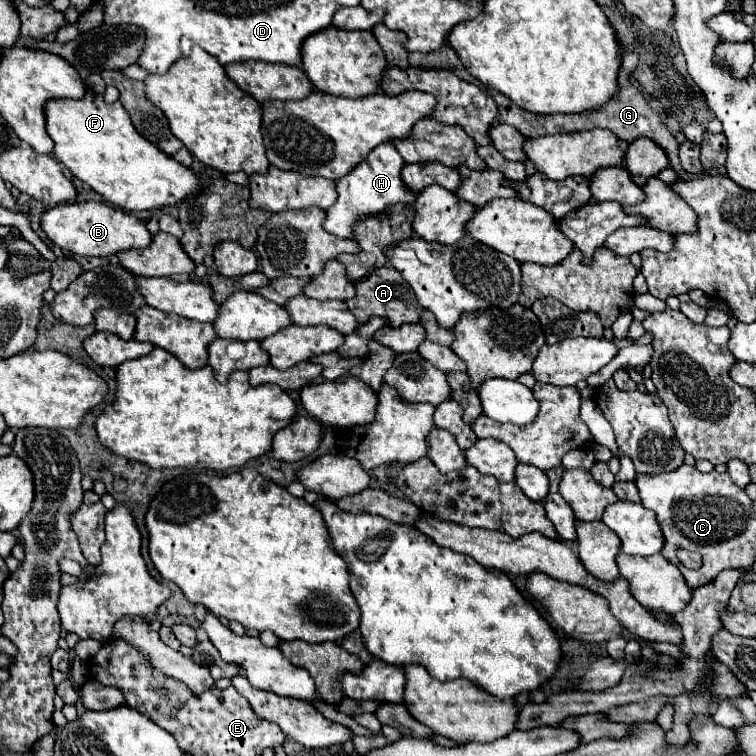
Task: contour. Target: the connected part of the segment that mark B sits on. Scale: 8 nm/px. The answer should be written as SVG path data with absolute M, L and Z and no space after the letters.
M104 202L58 204L42 214L42 230L56 246L78 256L110 256L132 248L146 248L152 244L152 234L142 220Z

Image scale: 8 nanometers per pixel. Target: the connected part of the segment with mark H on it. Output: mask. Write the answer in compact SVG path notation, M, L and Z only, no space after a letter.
M390 142L376 146L364 162L360 162L348 176L344 176L342 180L336 182L338 200L334 206L330 206L326 210L324 230L328 230L330 234L336 234L340 238L352 238L356 220L360 220L364 216L388 216L388 208L392 204L412 206L418 194L412 192L402 180L404 164L406 164L404 158L400 156L400 152L396 152L396 148Z

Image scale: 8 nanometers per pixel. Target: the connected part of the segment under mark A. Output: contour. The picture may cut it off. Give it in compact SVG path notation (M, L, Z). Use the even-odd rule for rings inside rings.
M392 266L376 268L368 278L356 282L356 298L348 300L346 304L348 304L350 312L356 314L360 324L370 320L372 316L382 316L382 318L386 318L390 322L390 326L396 326L396 328L402 326L402 324L418 322L420 312L424 312L424 308L420 306L420 302L416 300L414 292L412 292L410 284Z

